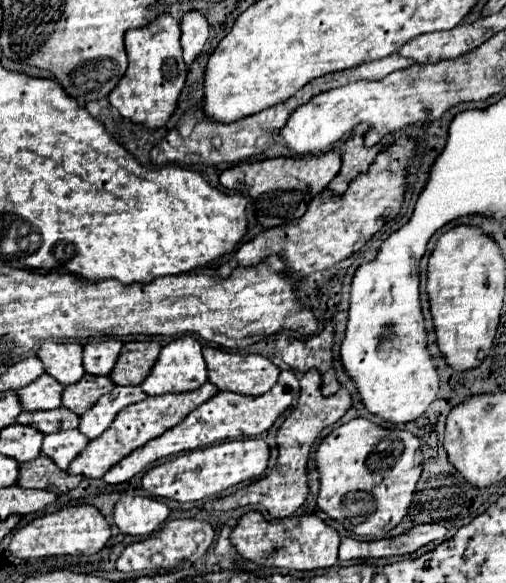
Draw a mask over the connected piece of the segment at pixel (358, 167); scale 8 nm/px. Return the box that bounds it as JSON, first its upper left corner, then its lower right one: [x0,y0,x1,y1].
[328,123,382,195]

